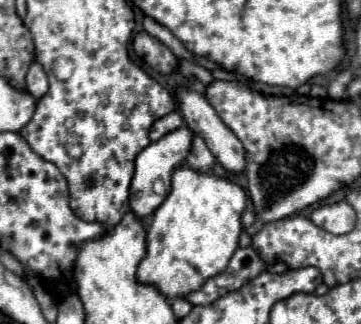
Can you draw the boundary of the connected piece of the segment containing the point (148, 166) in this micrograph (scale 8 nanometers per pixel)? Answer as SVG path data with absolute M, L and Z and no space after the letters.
M177 128L169 134L165 134L161 140L157 142L151 142L147 148L143 148L139 154L137 154L137 160L135 160L135 174L133 174L133 180L131 180L131 196L129 196L129 206L131 206L131 212L143 220L145 216L151 216L155 212L155 208L163 202L163 196L155 196L151 192L151 186L155 180L163 180L166 186L171 186L171 177L175 166L179 166L187 152L189 152L189 144L191 144L191 136L193 132L189 128Z

